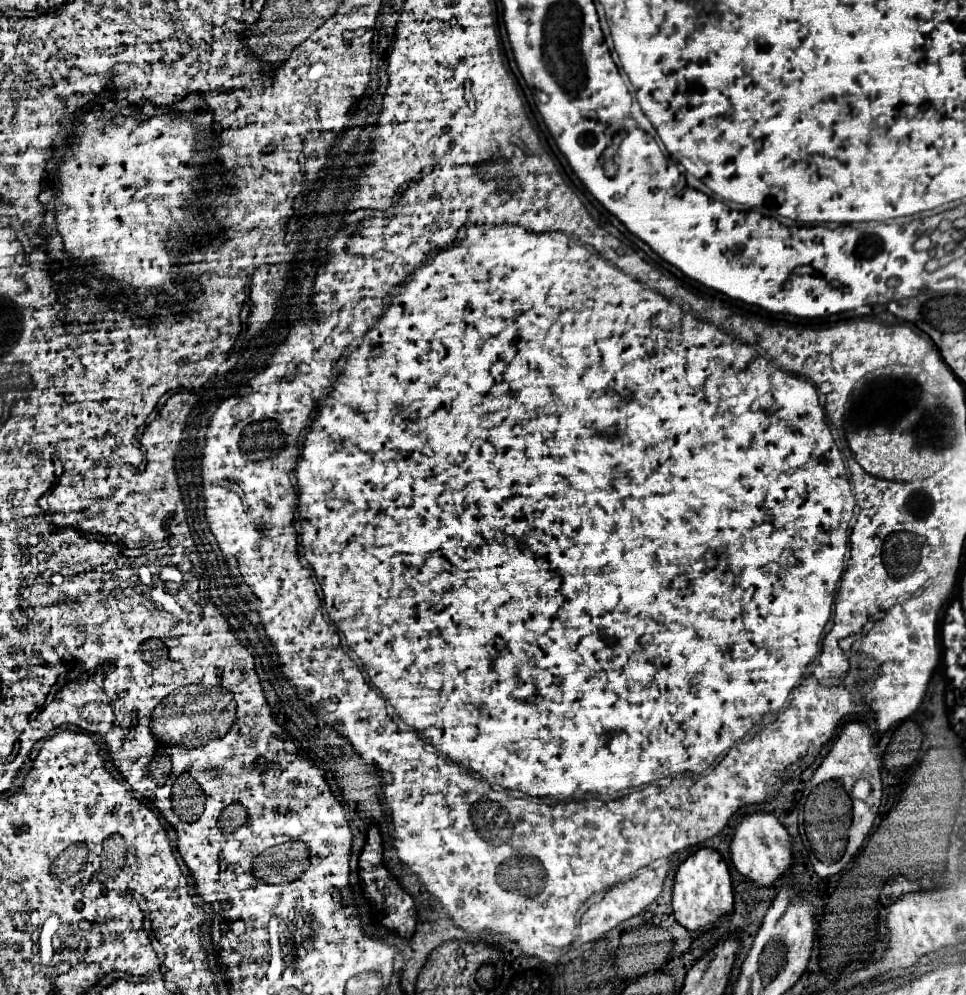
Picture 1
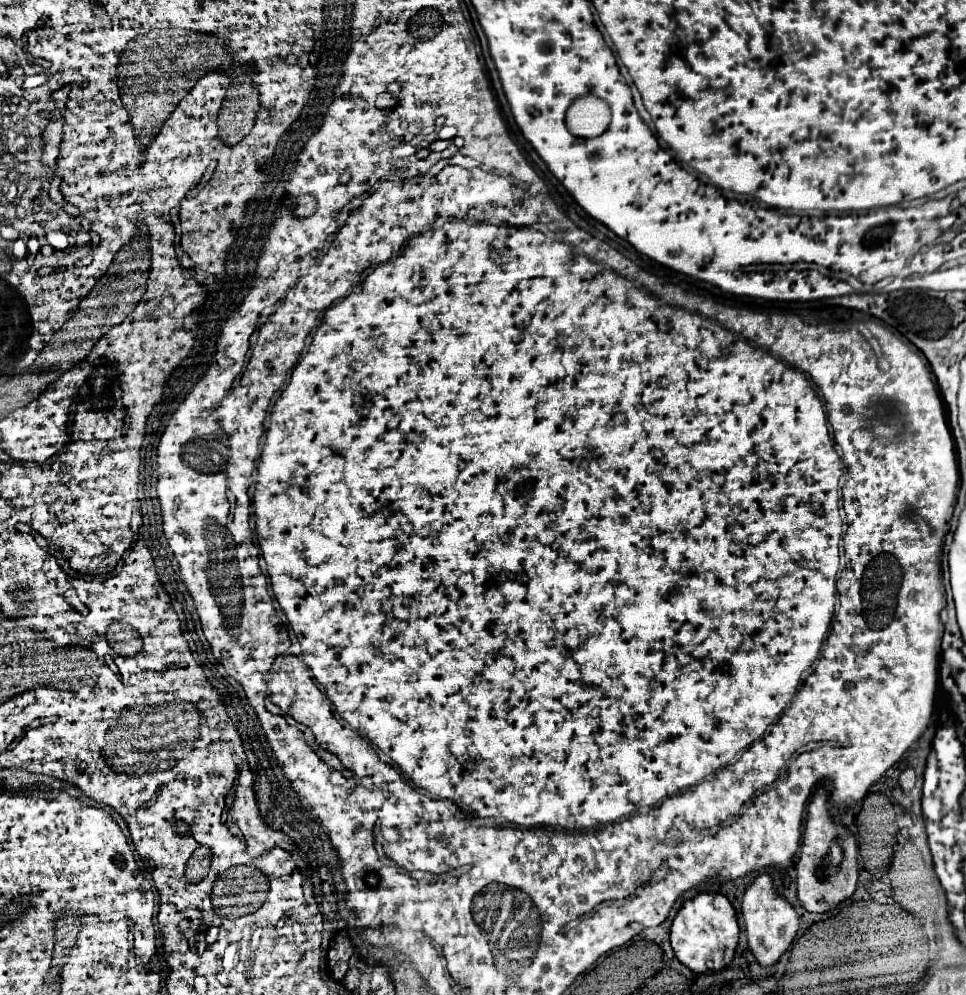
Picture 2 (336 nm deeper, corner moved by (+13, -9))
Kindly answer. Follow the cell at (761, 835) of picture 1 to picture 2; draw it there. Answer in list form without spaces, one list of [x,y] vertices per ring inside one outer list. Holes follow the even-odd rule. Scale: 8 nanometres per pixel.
[[[759,874],[745,890],[741,900],[741,914],[745,920],[745,932],[749,948],[753,950],[755,958],[761,966],[771,966],[779,960],[779,956],[791,946],[797,930],[799,930],[799,916],[795,908],[777,892],[771,874]]]

